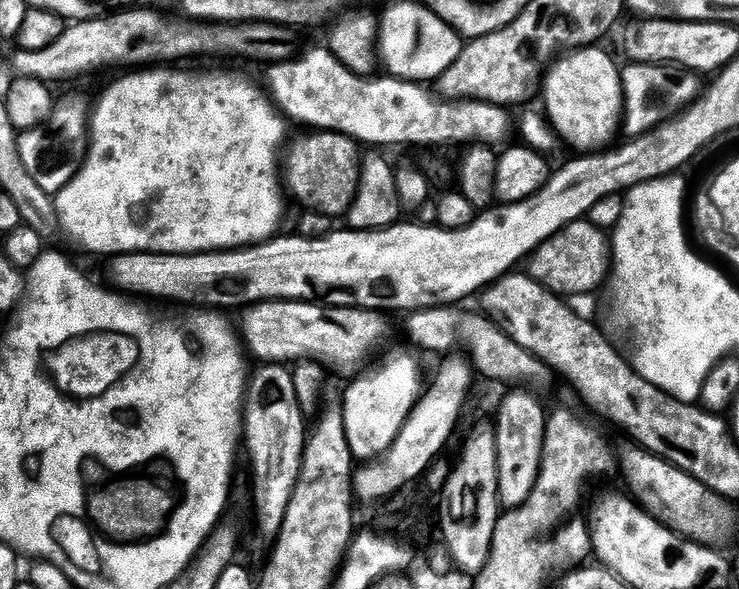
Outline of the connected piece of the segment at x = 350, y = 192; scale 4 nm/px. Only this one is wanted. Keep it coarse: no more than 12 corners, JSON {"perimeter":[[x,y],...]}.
{"perimeter":[[308,132],[282,156],[287,191],[321,213],[347,213],[361,145]]}

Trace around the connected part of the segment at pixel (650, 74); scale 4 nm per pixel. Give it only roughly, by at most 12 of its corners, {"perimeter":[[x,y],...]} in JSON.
{"perimeter":[[667,62],[625,67],[622,130],[635,138],[702,91]]}

